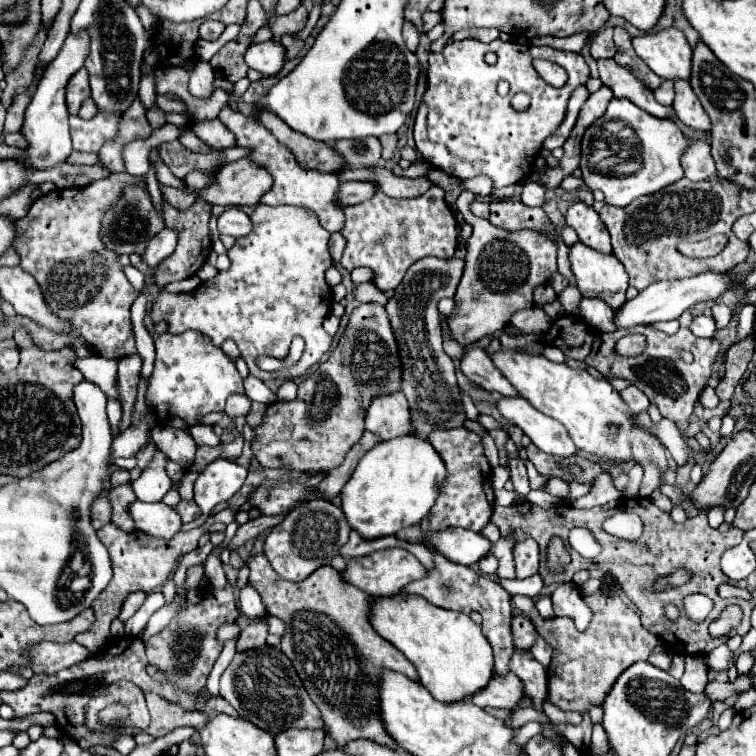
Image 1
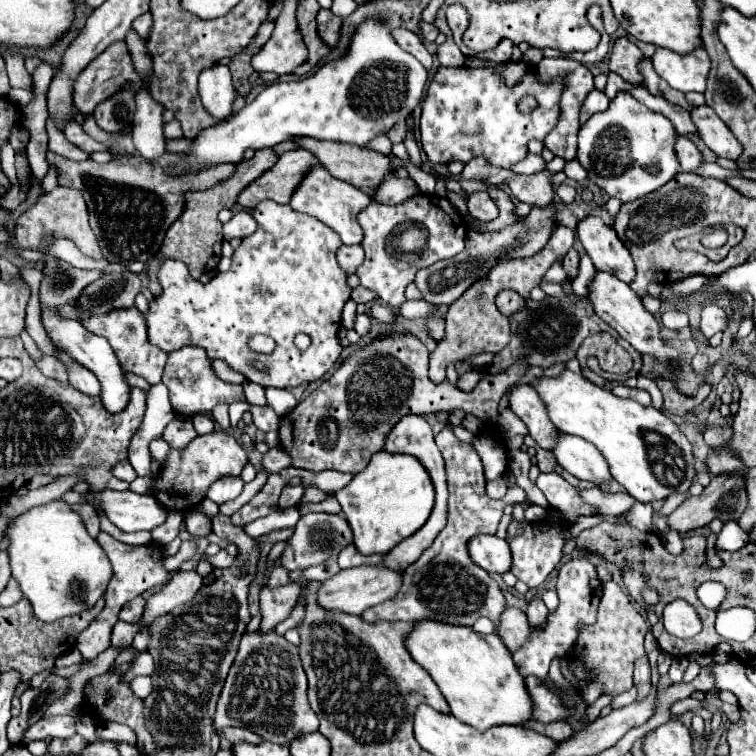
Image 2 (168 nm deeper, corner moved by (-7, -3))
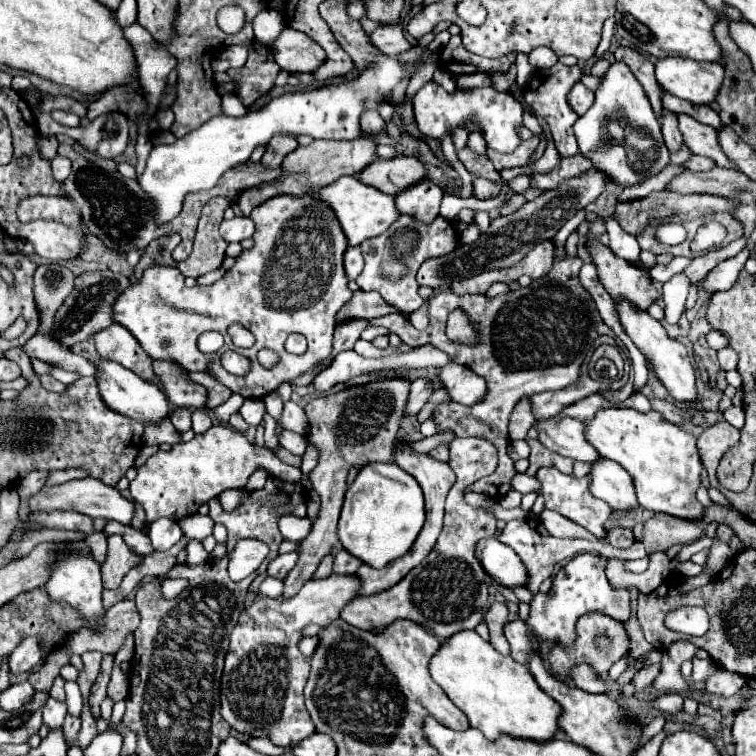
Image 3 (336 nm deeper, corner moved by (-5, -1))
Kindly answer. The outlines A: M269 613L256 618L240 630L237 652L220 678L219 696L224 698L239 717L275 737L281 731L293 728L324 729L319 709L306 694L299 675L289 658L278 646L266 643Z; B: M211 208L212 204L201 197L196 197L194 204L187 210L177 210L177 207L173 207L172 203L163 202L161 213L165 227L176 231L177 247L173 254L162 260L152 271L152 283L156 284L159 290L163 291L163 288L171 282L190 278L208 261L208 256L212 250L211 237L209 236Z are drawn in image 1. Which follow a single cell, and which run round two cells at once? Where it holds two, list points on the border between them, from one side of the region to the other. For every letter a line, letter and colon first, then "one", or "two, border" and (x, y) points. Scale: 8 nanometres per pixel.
A: two, border (266, 643), (251, 648), (237, 651)
B: one

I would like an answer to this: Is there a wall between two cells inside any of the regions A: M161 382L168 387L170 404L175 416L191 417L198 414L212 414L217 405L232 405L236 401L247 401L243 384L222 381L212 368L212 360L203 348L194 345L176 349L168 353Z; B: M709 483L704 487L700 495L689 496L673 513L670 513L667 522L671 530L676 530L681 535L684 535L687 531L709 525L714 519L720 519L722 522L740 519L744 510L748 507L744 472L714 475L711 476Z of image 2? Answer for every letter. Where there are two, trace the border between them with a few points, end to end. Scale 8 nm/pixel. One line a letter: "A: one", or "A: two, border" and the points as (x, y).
A: one
B: one

